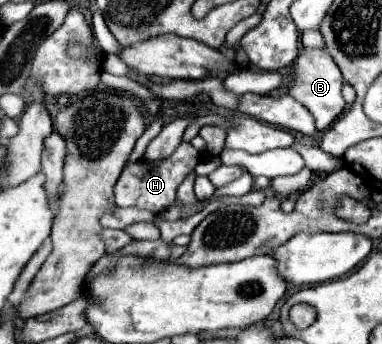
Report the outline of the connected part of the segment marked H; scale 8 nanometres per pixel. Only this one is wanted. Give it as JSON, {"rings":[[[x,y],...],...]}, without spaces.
{"rings":[[[182,142],[172,152],[172,156],[168,156],[164,160],[158,160],[158,162],[148,162],[148,160],[128,162],[126,168],[122,170],[116,186],[114,186],[116,204],[118,206],[138,206],[138,208],[146,208],[146,210],[158,214],[160,210],[168,208],[176,200],[176,188],[182,184],[182,180],[188,176],[188,172],[194,170],[198,160],[200,160],[198,150],[192,148],[188,142]]]}

